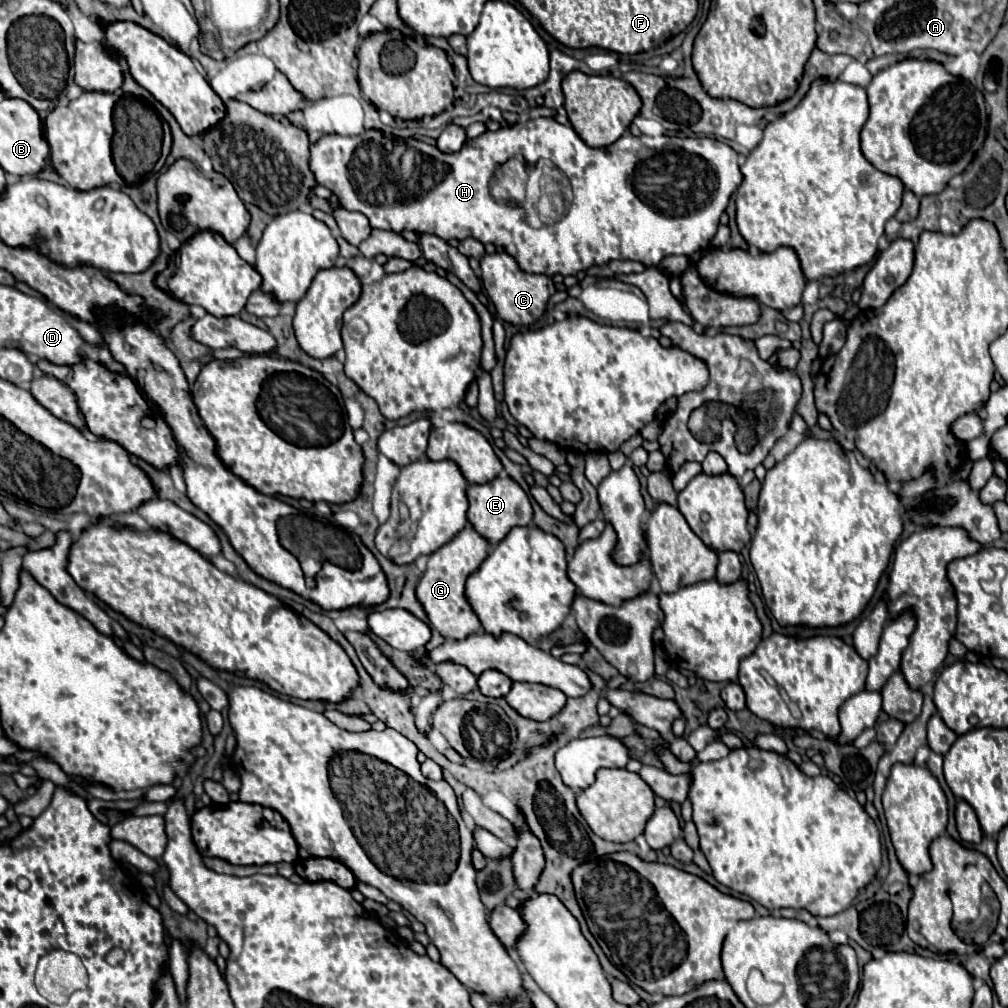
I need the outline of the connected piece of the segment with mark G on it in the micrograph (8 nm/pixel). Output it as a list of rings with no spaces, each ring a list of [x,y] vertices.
[[[465,526],[451,542],[441,546],[437,552],[433,552],[427,560],[427,568],[423,572],[423,578],[419,580],[415,592],[417,600],[425,608],[425,614],[429,622],[437,628],[437,632],[443,638],[453,638],[453,640],[463,640],[465,636],[471,636],[473,632],[481,630],[479,618],[471,610],[467,598],[465,598],[465,580],[469,574],[473,574],[481,562],[487,558],[489,542],[481,538],[473,526]]]

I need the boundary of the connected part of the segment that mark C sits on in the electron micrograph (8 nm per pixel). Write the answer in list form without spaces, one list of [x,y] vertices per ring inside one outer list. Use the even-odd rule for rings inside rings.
[[[507,252],[491,254],[491,256],[485,254],[481,258],[481,280],[483,280],[483,286],[495,306],[499,318],[513,326],[529,326],[529,324],[537,322],[545,312],[549,296],[555,294],[555,284],[549,276],[525,274]]]

